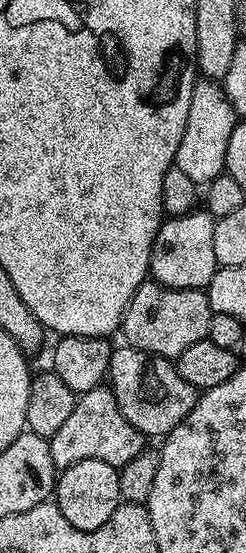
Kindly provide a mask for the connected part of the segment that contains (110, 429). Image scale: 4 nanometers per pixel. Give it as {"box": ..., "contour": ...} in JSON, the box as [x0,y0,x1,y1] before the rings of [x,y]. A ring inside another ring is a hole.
{"box":[48,386,146,470],"contour":[[[108,386],[79,393],[73,412],[67,416],[58,434],[54,434],[48,440],[50,454],[54,458],[57,469],[60,470],[83,460],[106,462],[119,470],[123,464],[130,462],[130,458],[145,451],[144,443],[146,443],[144,433],[130,426],[130,422],[126,422],[126,418],[118,410],[111,387]]]}

